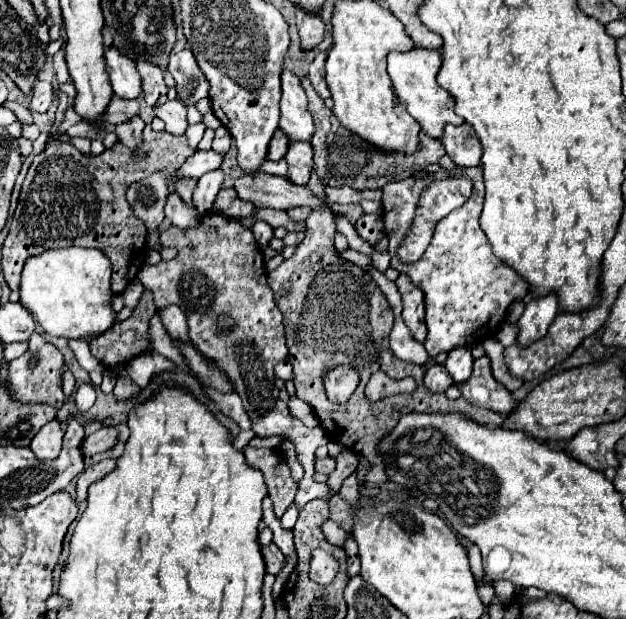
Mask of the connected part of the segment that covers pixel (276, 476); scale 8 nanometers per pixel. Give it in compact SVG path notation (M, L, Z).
M245 446L243 454L245 454L245 462L251 468L263 472L269 486L269 496L273 500L273 512L277 518L281 518L285 510L291 506L297 488L297 482L291 478L291 470L287 462L281 458L277 450L271 448Z

